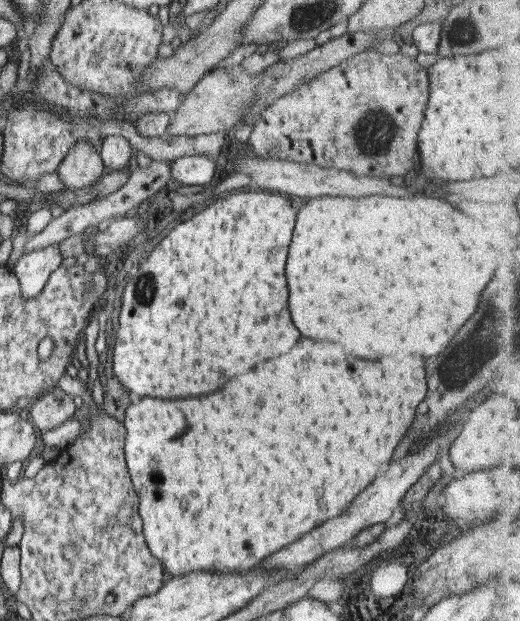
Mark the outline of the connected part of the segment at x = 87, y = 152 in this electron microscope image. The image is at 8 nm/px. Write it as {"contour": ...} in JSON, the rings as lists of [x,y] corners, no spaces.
{"contour":[[[80,138],[68,149],[66,157],[58,165],[57,173],[66,187],[86,188],[102,178],[108,169],[100,156],[99,148],[88,139]]]}

